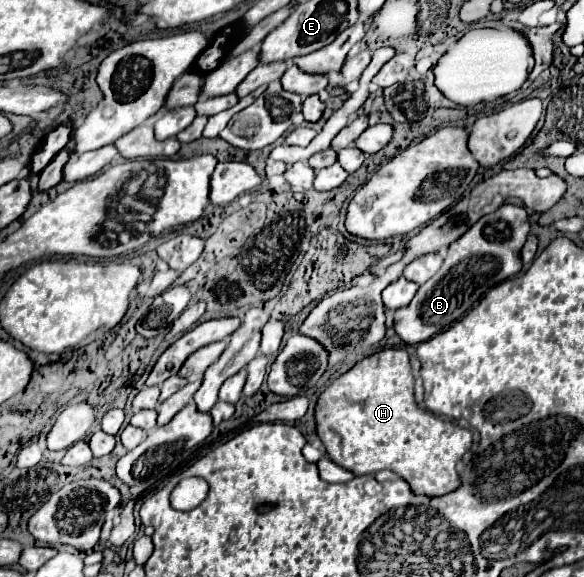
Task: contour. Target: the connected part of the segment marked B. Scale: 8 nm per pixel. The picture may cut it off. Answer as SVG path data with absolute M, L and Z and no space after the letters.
M505 204L493 214L479 218L471 230L463 234L461 240L449 246L447 258L439 272L419 286L413 302L395 312L395 332L407 344L419 344L427 338L447 330L451 324L459 322L483 294L495 284L515 276L521 270L521 246L529 234L529 216L523 208Z

